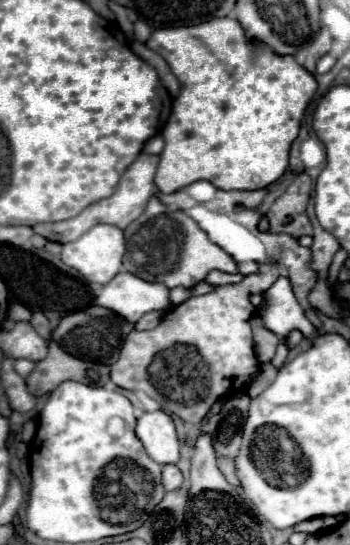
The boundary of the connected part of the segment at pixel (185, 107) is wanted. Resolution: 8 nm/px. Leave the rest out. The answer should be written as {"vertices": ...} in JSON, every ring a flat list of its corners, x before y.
{"vertices":[[228,17,190,27,156,29,146,47,158,51,180,81,180,95,174,99,172,113,162,131,166,145,154,177,160,193,180,191,200,179,226,191,254,191,274,183,286,171,290,145,298,135,304,109,318,87,316,79,294,57,280,57,268,45,248,43,240,23]]}

